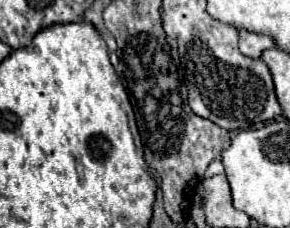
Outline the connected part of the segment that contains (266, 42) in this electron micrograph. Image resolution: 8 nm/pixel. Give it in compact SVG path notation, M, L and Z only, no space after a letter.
M240 30L240 42L238 42L238 48L244 56L250 56L250 58L260 58L260 54L268 48L274 48L274 40L270 36L260 36L260 34L254 34L254 32L248 32L248 30Z

